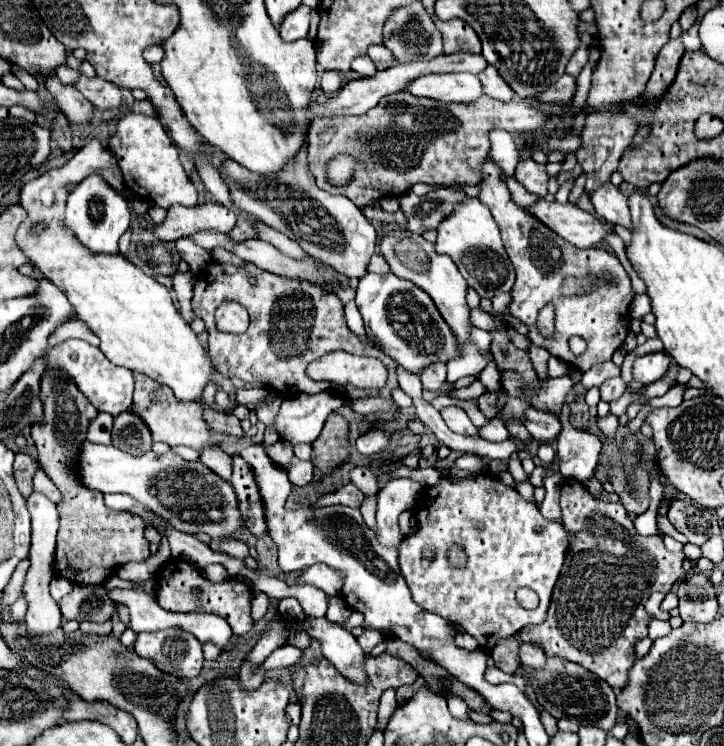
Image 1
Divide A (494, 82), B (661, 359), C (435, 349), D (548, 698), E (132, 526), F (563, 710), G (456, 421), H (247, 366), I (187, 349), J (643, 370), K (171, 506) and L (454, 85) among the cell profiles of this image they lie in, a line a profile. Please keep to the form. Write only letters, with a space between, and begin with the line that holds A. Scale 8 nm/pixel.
A
B J
C
D F
E
G
H
I
K
L

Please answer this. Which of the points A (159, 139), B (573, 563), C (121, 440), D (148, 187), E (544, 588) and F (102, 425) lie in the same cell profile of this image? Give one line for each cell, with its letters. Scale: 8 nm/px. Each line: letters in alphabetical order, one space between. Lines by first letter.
A D
B
C
E
F

